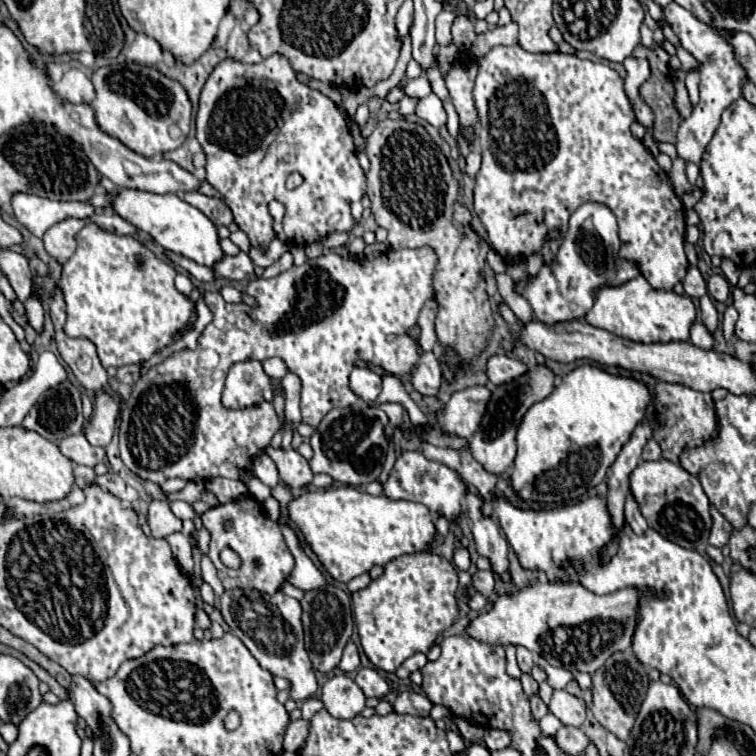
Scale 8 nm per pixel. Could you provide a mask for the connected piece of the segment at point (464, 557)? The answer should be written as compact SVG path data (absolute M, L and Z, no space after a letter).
M463 547L455 551L453 560L455 567L457 569L460 568L462 571L468 570L471 565L470 554L468 550Z

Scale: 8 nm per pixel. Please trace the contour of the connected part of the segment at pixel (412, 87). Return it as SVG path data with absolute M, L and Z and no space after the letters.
M423 75L423 77L419 77L419 79L407 81L407 83L403 85L403 91L405 91L405 95L409 95L409 97L413 97L413 99L423 99L425 95L431 93L431 85L429 85L427 77Z

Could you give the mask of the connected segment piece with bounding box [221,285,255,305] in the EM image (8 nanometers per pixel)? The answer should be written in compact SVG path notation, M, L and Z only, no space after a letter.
M229 285L221 289L221 295L223 295L223 299L229 301L229 303L237 303L237 301L241 301L241 303L247 303L247 305L255 305L255 299L253 299L253 297L249 297L249 295L243 293L243 291L237 291L237 289L229 287Z

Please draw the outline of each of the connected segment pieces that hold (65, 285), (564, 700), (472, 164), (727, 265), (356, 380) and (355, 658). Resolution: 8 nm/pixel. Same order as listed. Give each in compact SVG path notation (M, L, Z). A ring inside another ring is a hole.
M89 221L79 233L77 233L77 251L75 255L63 265L61 279L57 287L65 295L67 303L67 323L65 333L69 337L87 337L95 343L99 359L105 367L115 365L139 365L143 361L149 361L155 353L165 349L175 341L175 333L189 329L191 315L195 313L195 303L179 293L175 289L175 275L177 271L173 265L161 261L151 249L147 249L143 243L139 243L133 237L119 237L111 231L99 229L93 221ZM141 257L145 263L143 267L135 265L135 259Z
M553 691L549 713L553 713L565 727L581 727L585 721L585 701L567 691Z
M471 151L467 155L467 175L475 177L477 171L479 171L479 165L481 165L481 153L479 151Z
M723 259L723 261L721 261L721 271L723 271L725 279L727 279L727 281L731 281L731 283L735 285L735 281L739 279L739 267L737 267L733 261Z
M355 367L351 371L351 389L363 399L363 401L375 401L381 393L381 375L373 373L369 367Z
M349 641L343 651L343 659L339 663L339 669L349 673L349 671L355 671L357 667L359 667L359 653L357 653L357 647L353 645L353 641Z

